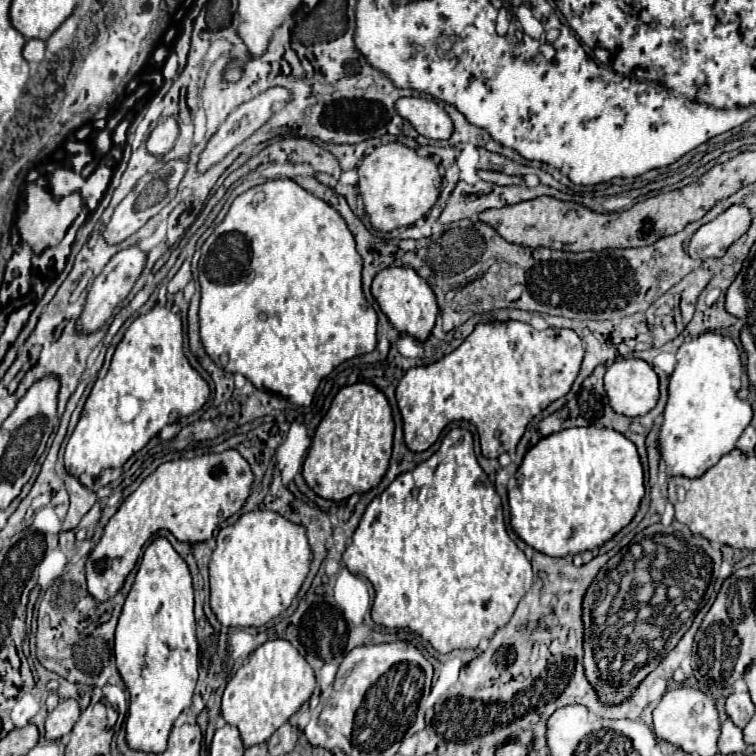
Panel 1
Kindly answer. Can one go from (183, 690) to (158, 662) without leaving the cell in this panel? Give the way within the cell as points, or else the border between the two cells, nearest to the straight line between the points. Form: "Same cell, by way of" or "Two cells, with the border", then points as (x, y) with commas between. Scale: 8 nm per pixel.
Same cell, by way of (167, 676)

